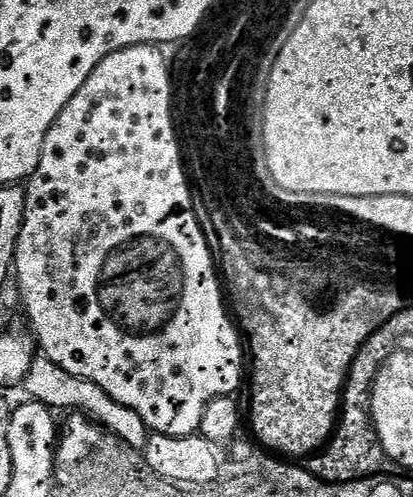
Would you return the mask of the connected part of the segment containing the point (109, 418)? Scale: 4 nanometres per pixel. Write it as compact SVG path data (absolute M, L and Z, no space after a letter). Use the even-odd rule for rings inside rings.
M44 356L34 357L33 366L29 369L29 375L23 383L23 390L29 393L26 395L32 401L42 402L44 406L50 407L54 411L59 412L62 406L72 406L69 407L72 411L95 416L96 421L102 423L106 430L127 440L127 444L132 446L144 447L145 441L149 439L150 430L143 424L143 420L139 420L139 416L135 412L131 412L131 408L123 408L123 404L111 400L111 396L107 396L107 392L103 392L103 388L90 382L83 382L79 376L65 374L63 368L52 365L50 359Z

